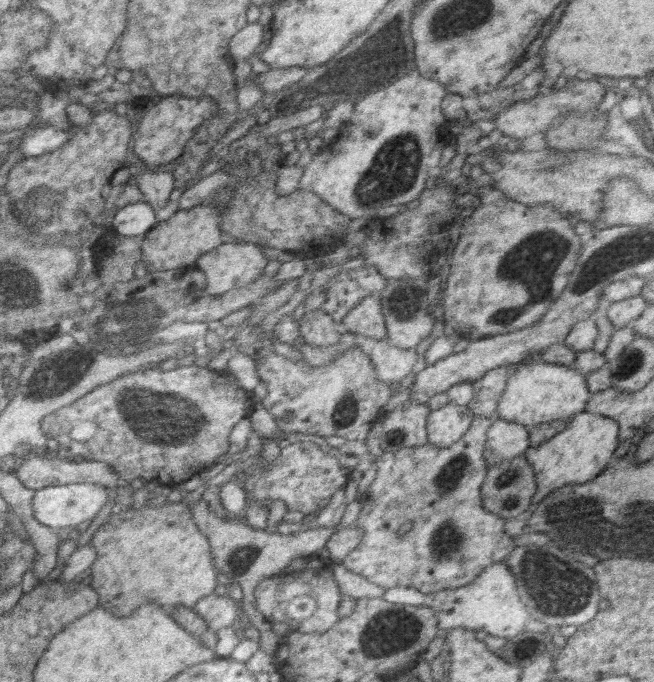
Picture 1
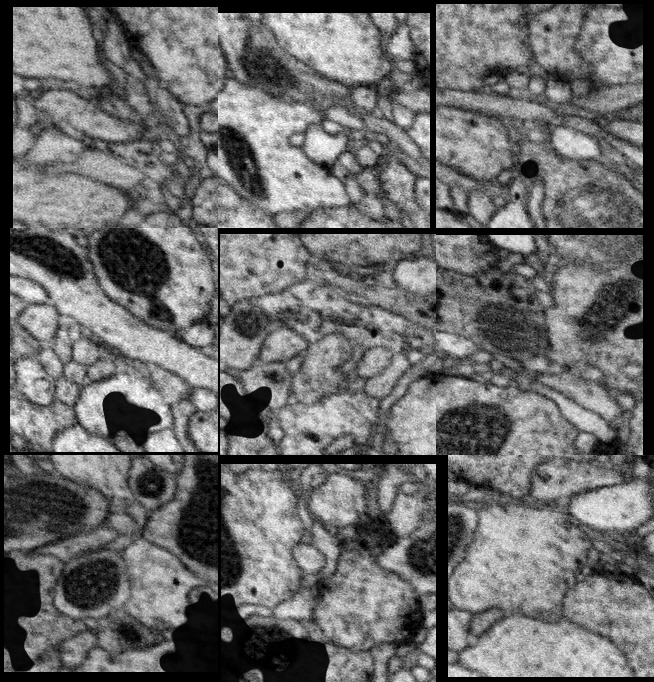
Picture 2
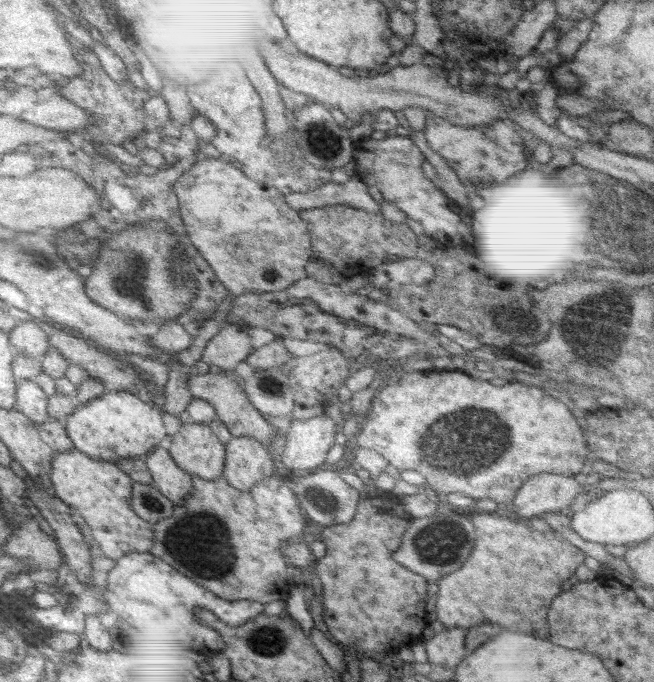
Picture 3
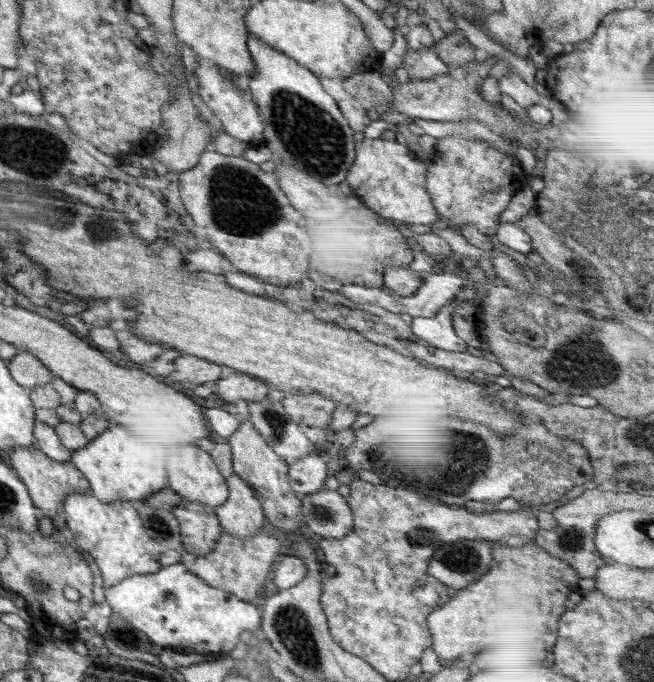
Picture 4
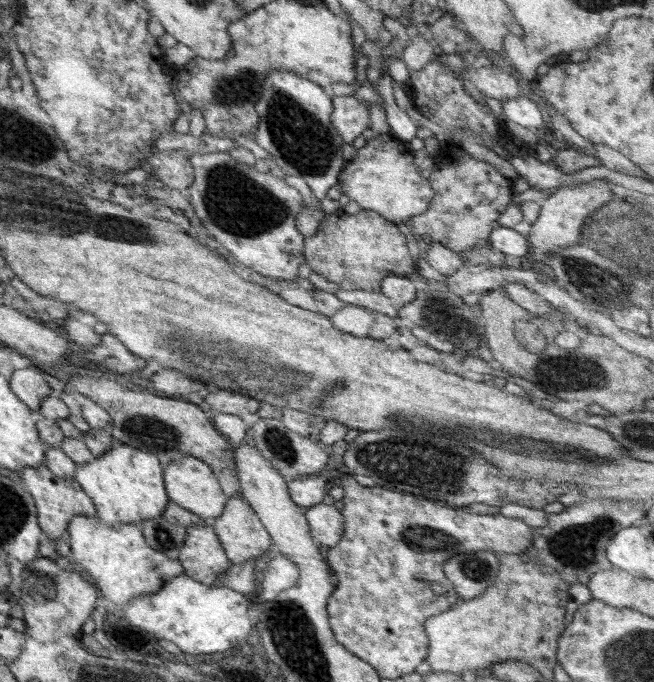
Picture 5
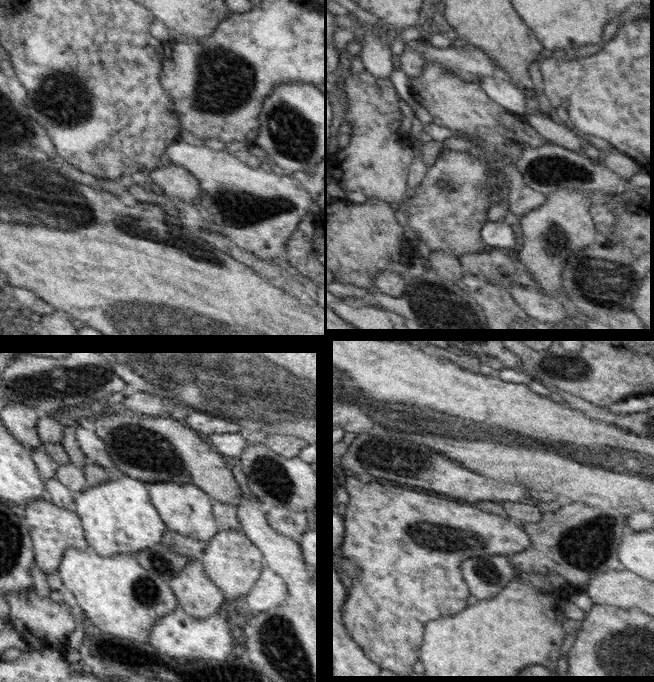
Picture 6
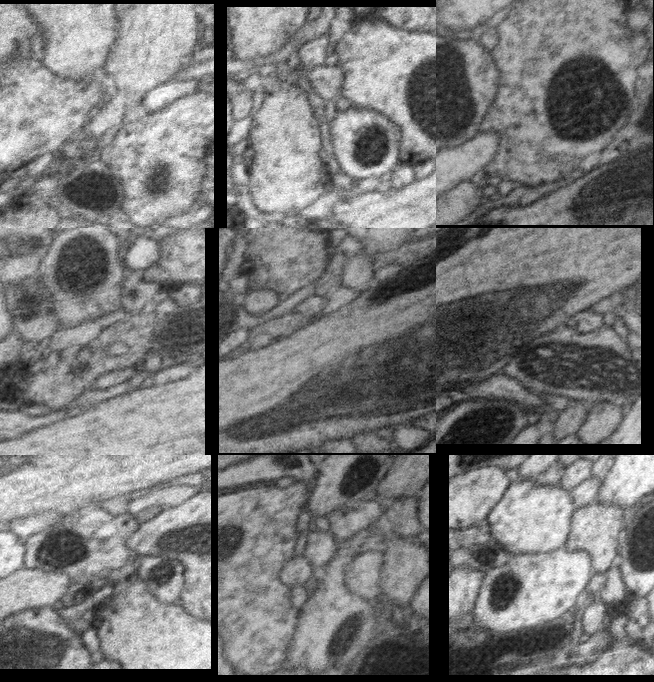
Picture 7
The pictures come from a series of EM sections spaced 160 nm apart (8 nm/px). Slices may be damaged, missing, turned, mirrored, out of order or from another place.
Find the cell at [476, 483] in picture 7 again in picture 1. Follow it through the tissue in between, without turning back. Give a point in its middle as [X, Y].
[445, 425]

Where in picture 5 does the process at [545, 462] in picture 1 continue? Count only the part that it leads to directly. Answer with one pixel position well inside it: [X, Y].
[124, 567]

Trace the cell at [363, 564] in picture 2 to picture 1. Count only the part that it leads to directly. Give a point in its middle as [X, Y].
[310, 576]

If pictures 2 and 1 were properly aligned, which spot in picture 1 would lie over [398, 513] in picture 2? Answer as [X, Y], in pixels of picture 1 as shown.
[258, 504]

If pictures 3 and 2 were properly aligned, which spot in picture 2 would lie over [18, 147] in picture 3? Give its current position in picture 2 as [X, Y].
[31, 153]

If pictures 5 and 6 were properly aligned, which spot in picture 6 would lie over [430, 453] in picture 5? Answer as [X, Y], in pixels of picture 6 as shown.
[435, 447]

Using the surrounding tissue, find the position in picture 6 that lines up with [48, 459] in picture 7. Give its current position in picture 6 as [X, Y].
[602, 466]

